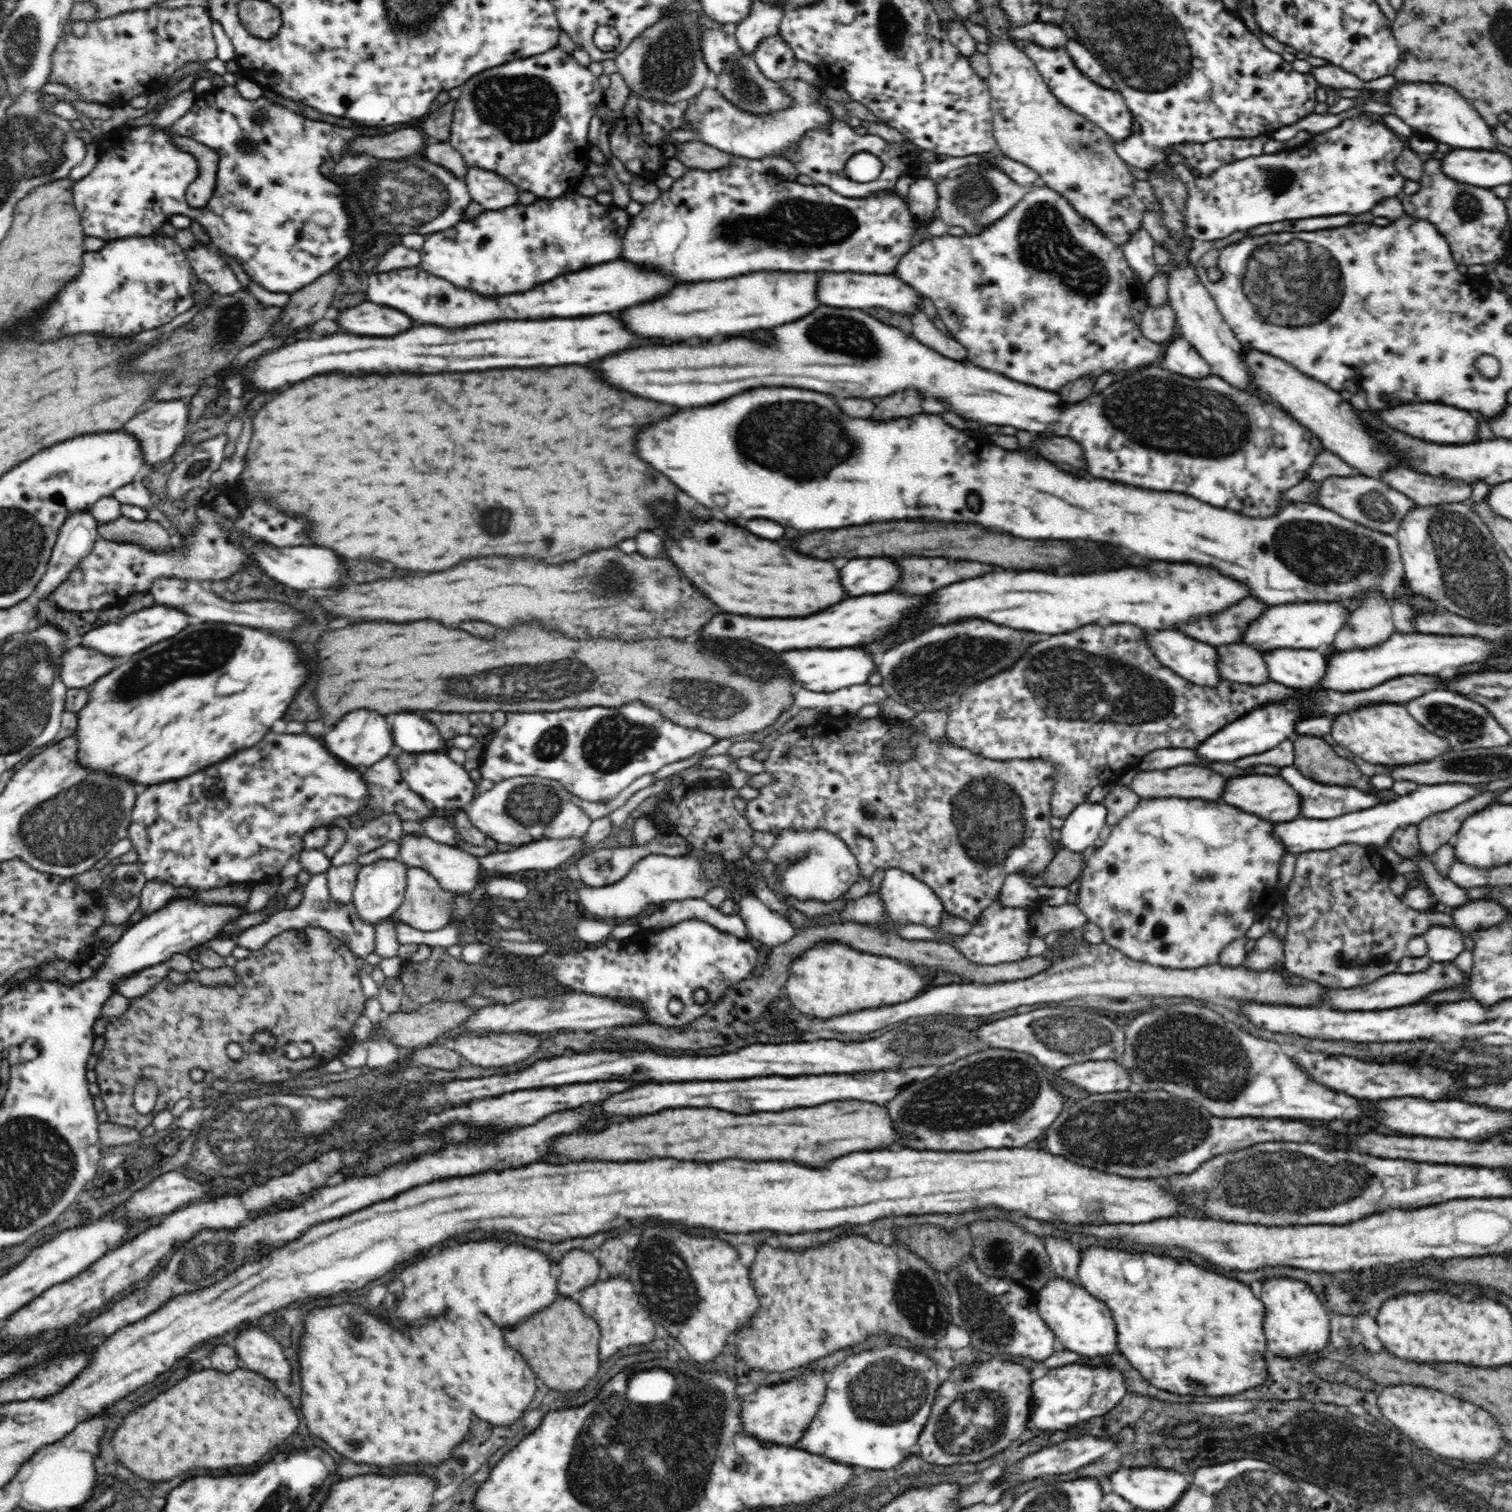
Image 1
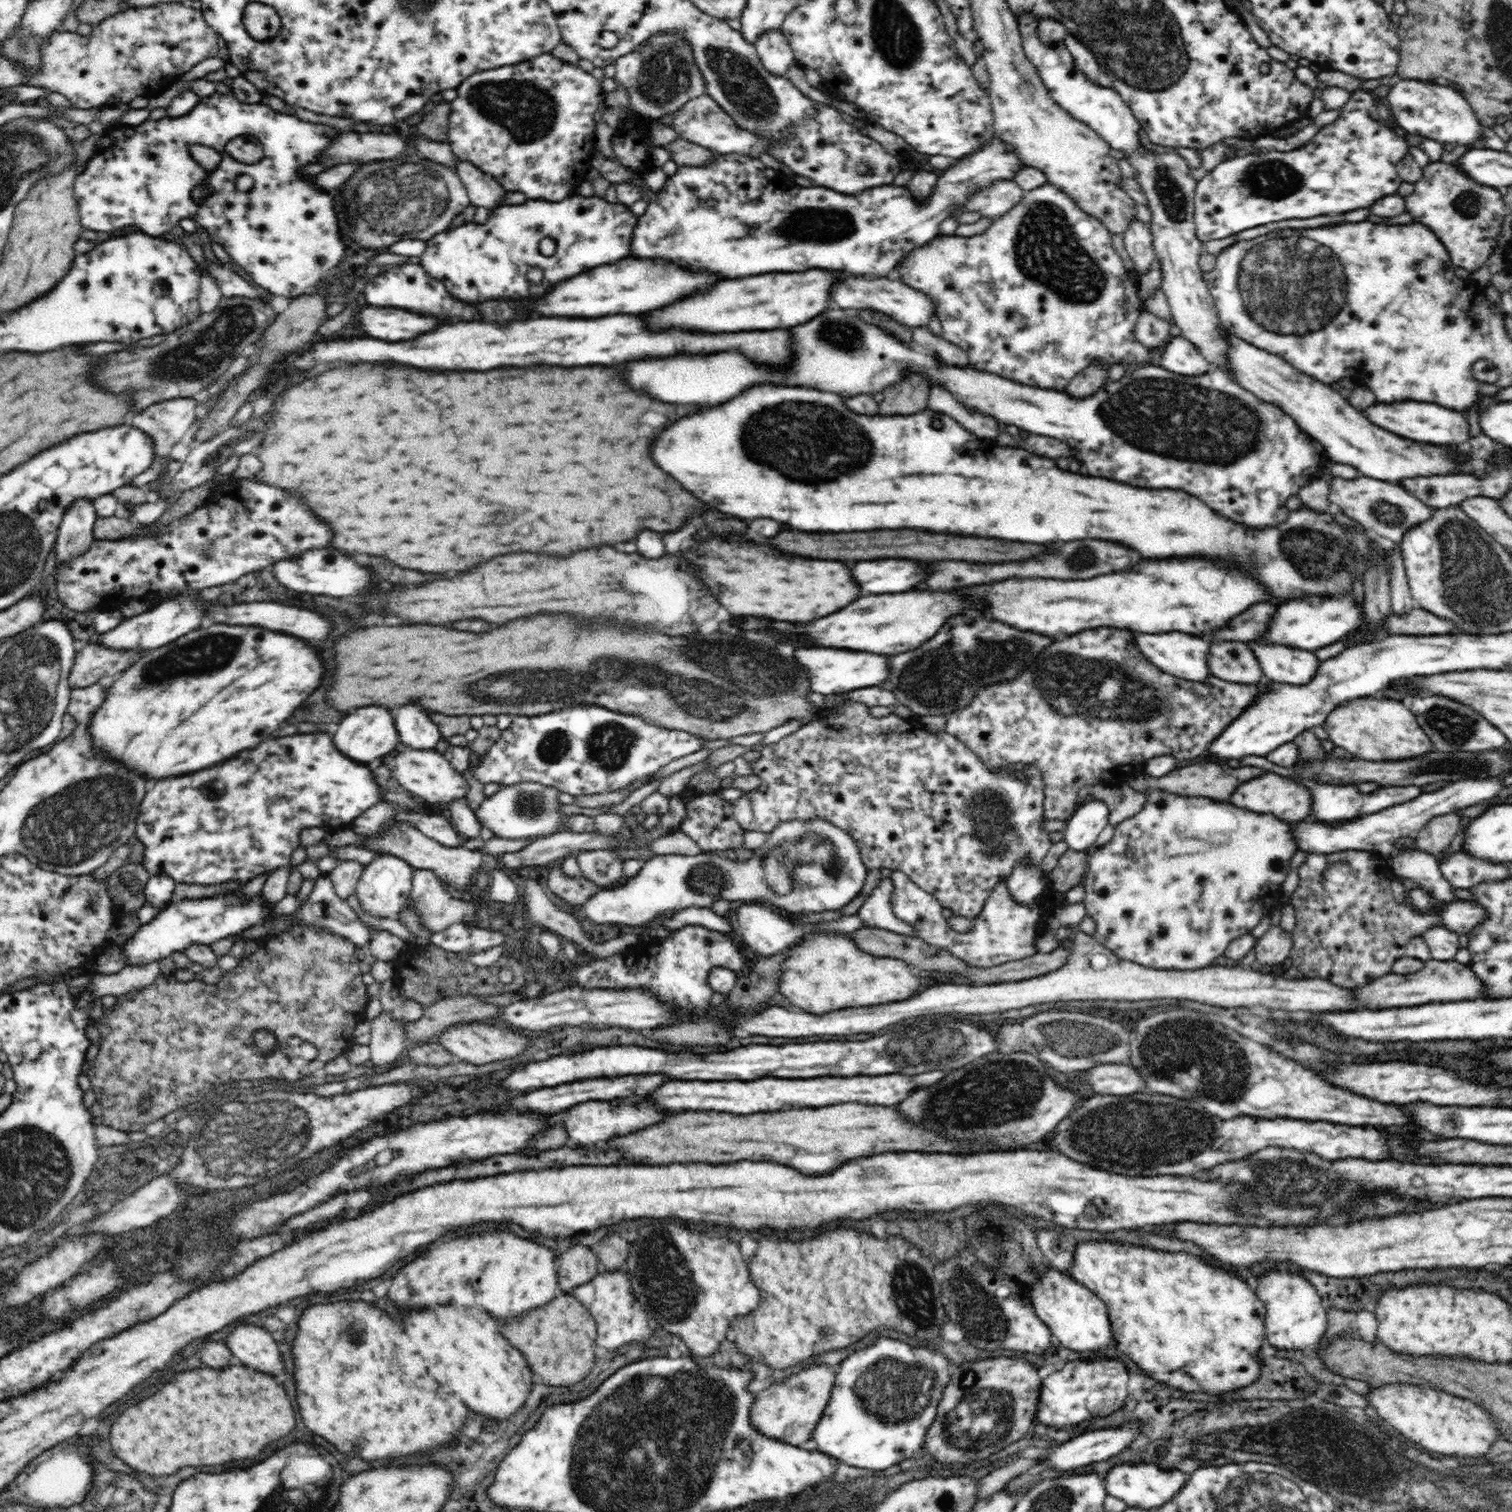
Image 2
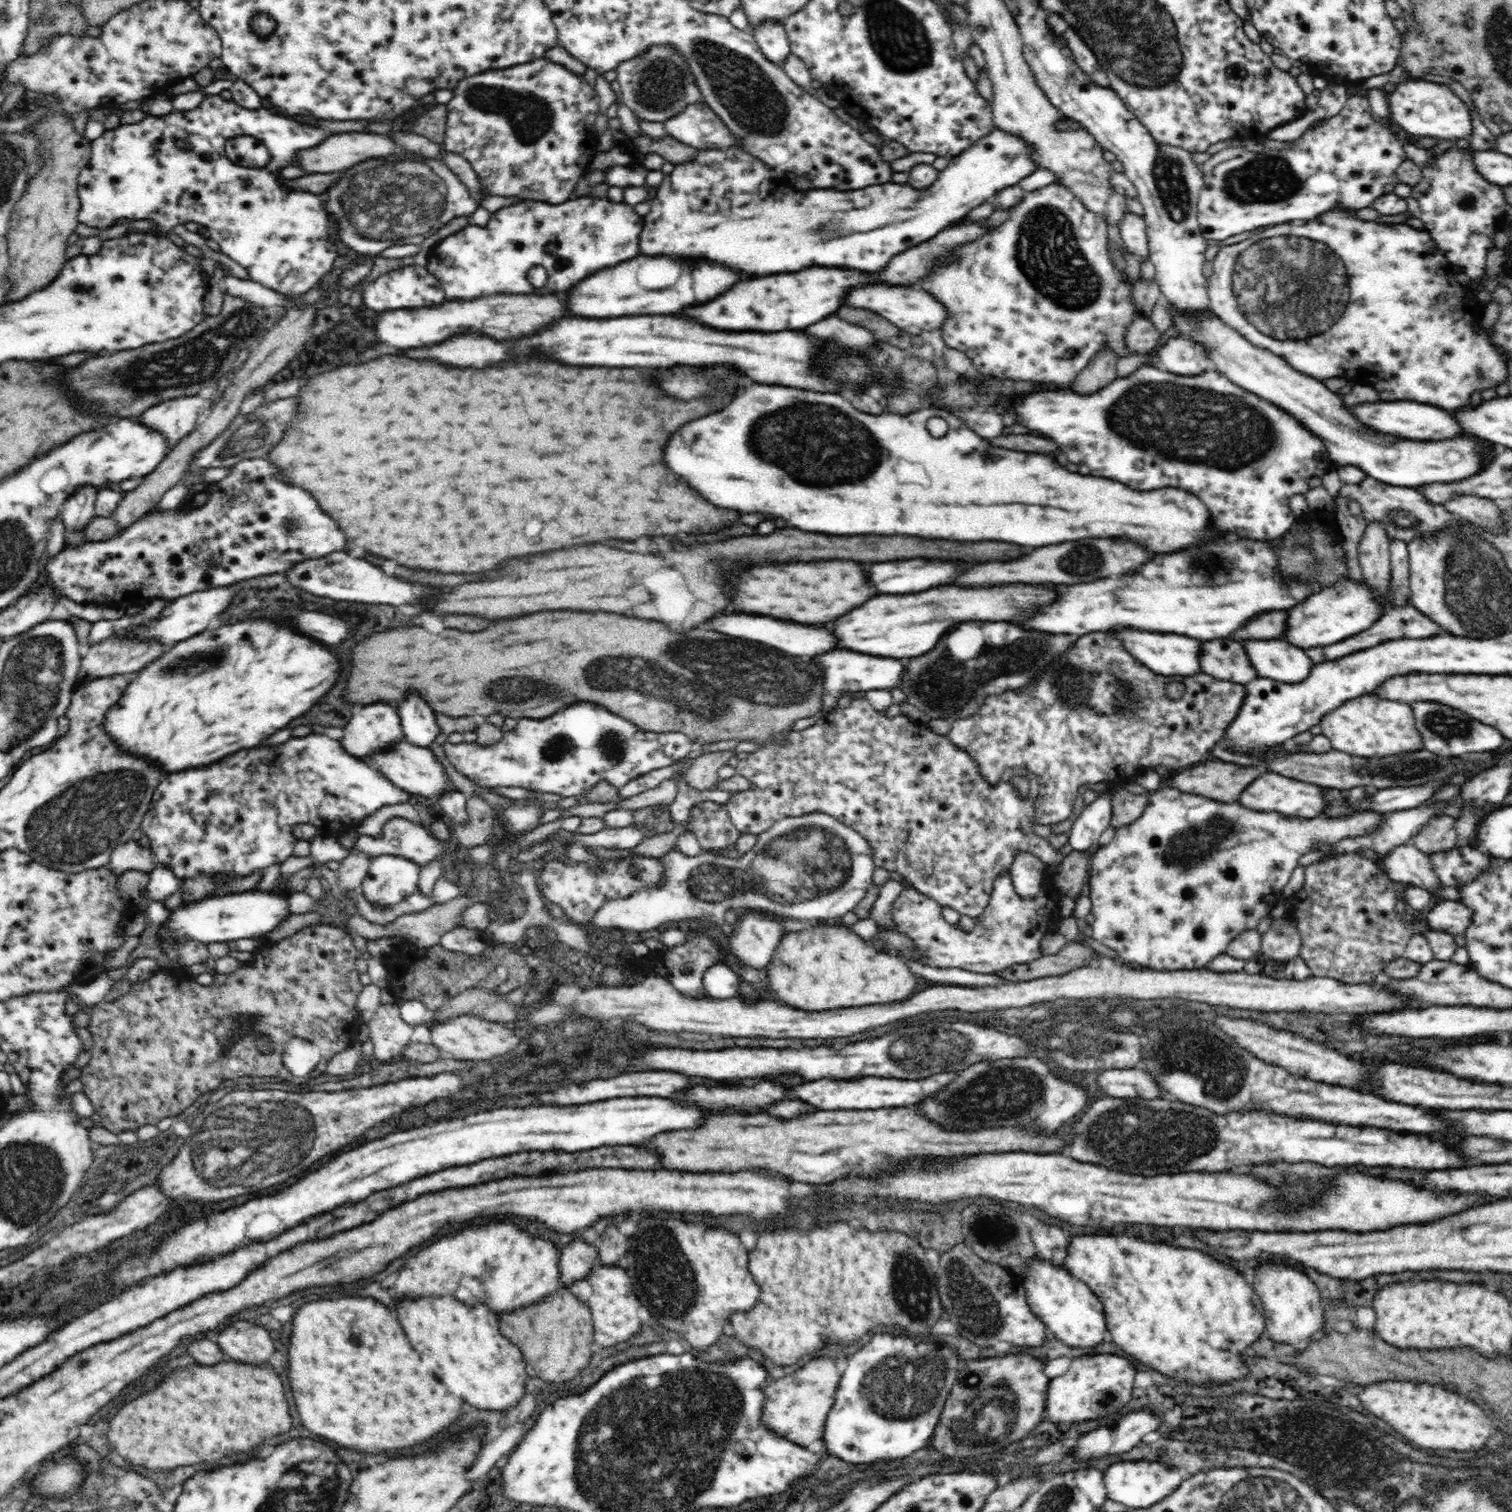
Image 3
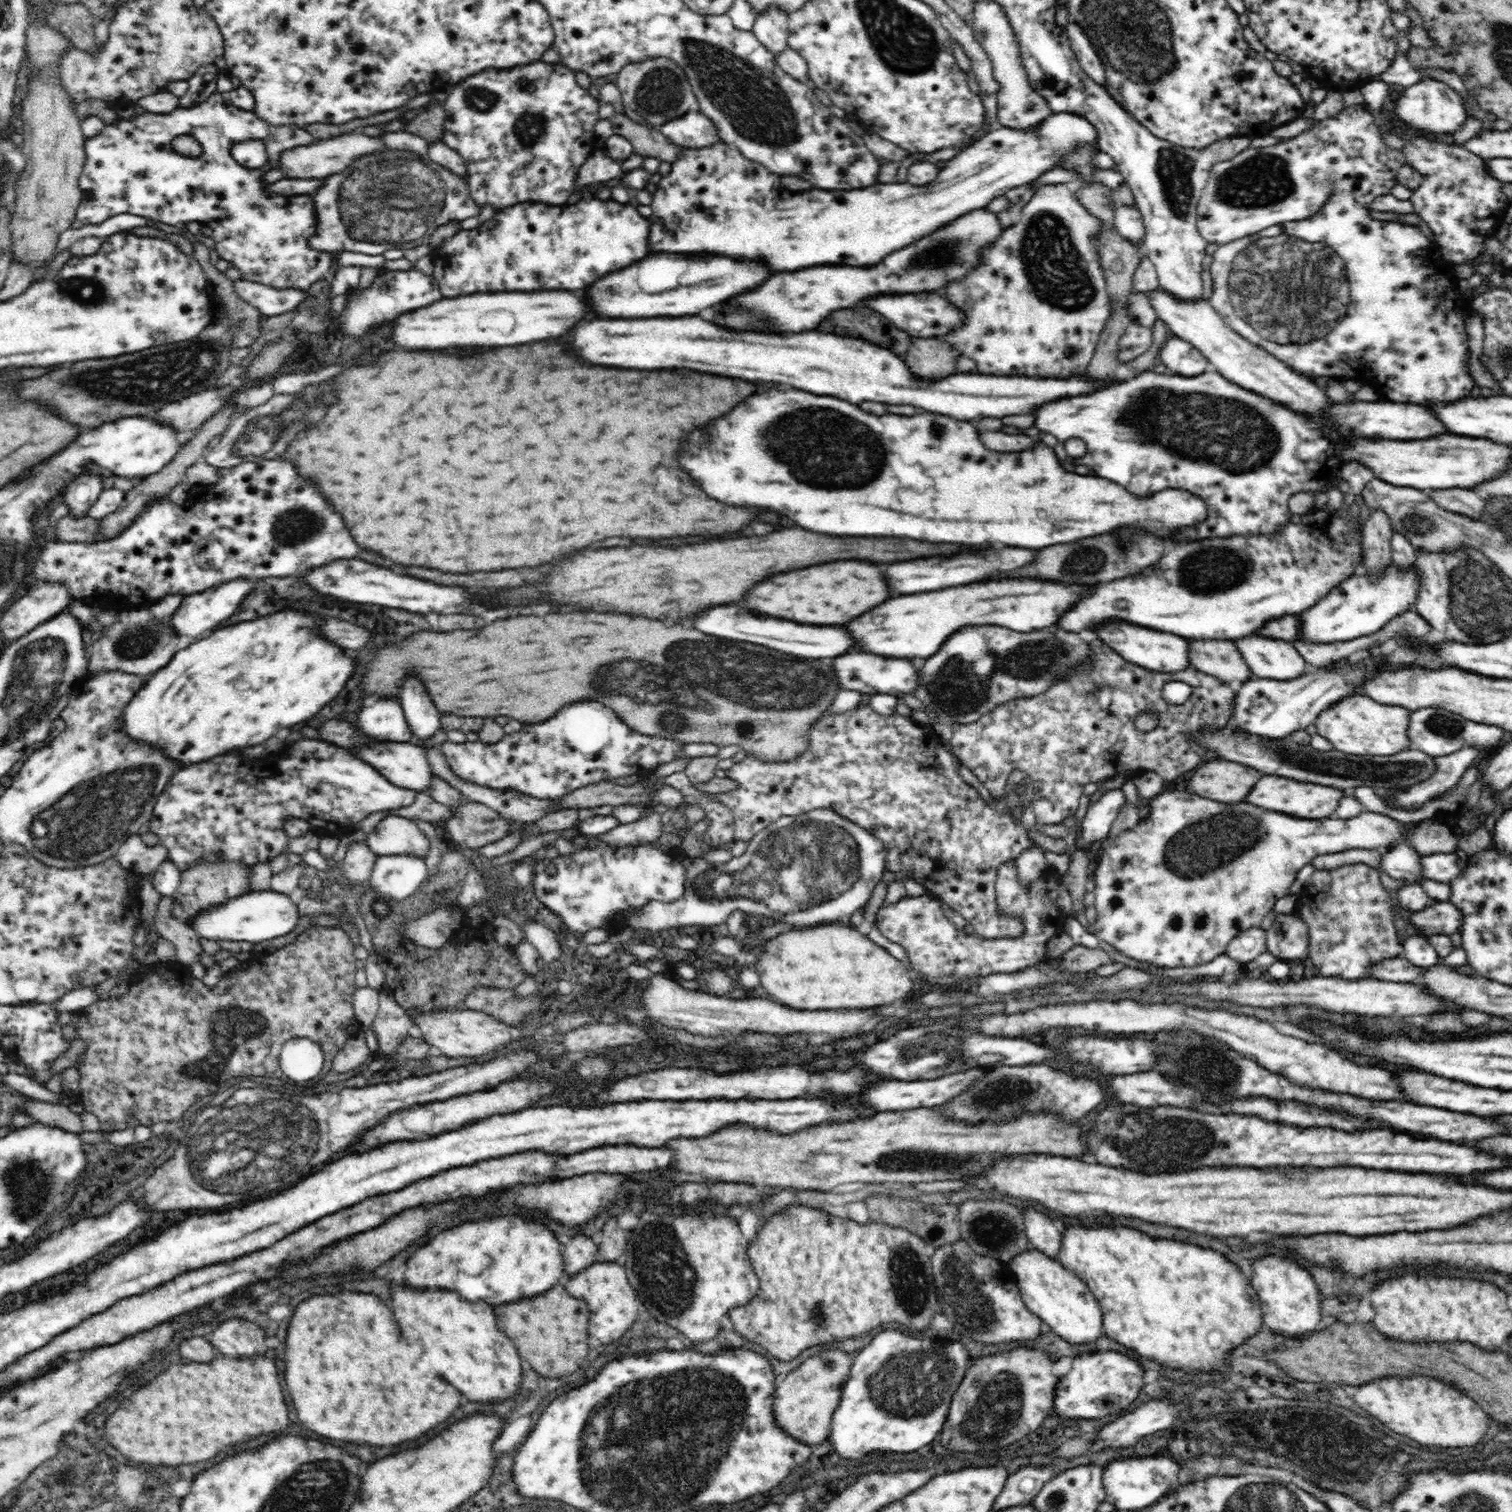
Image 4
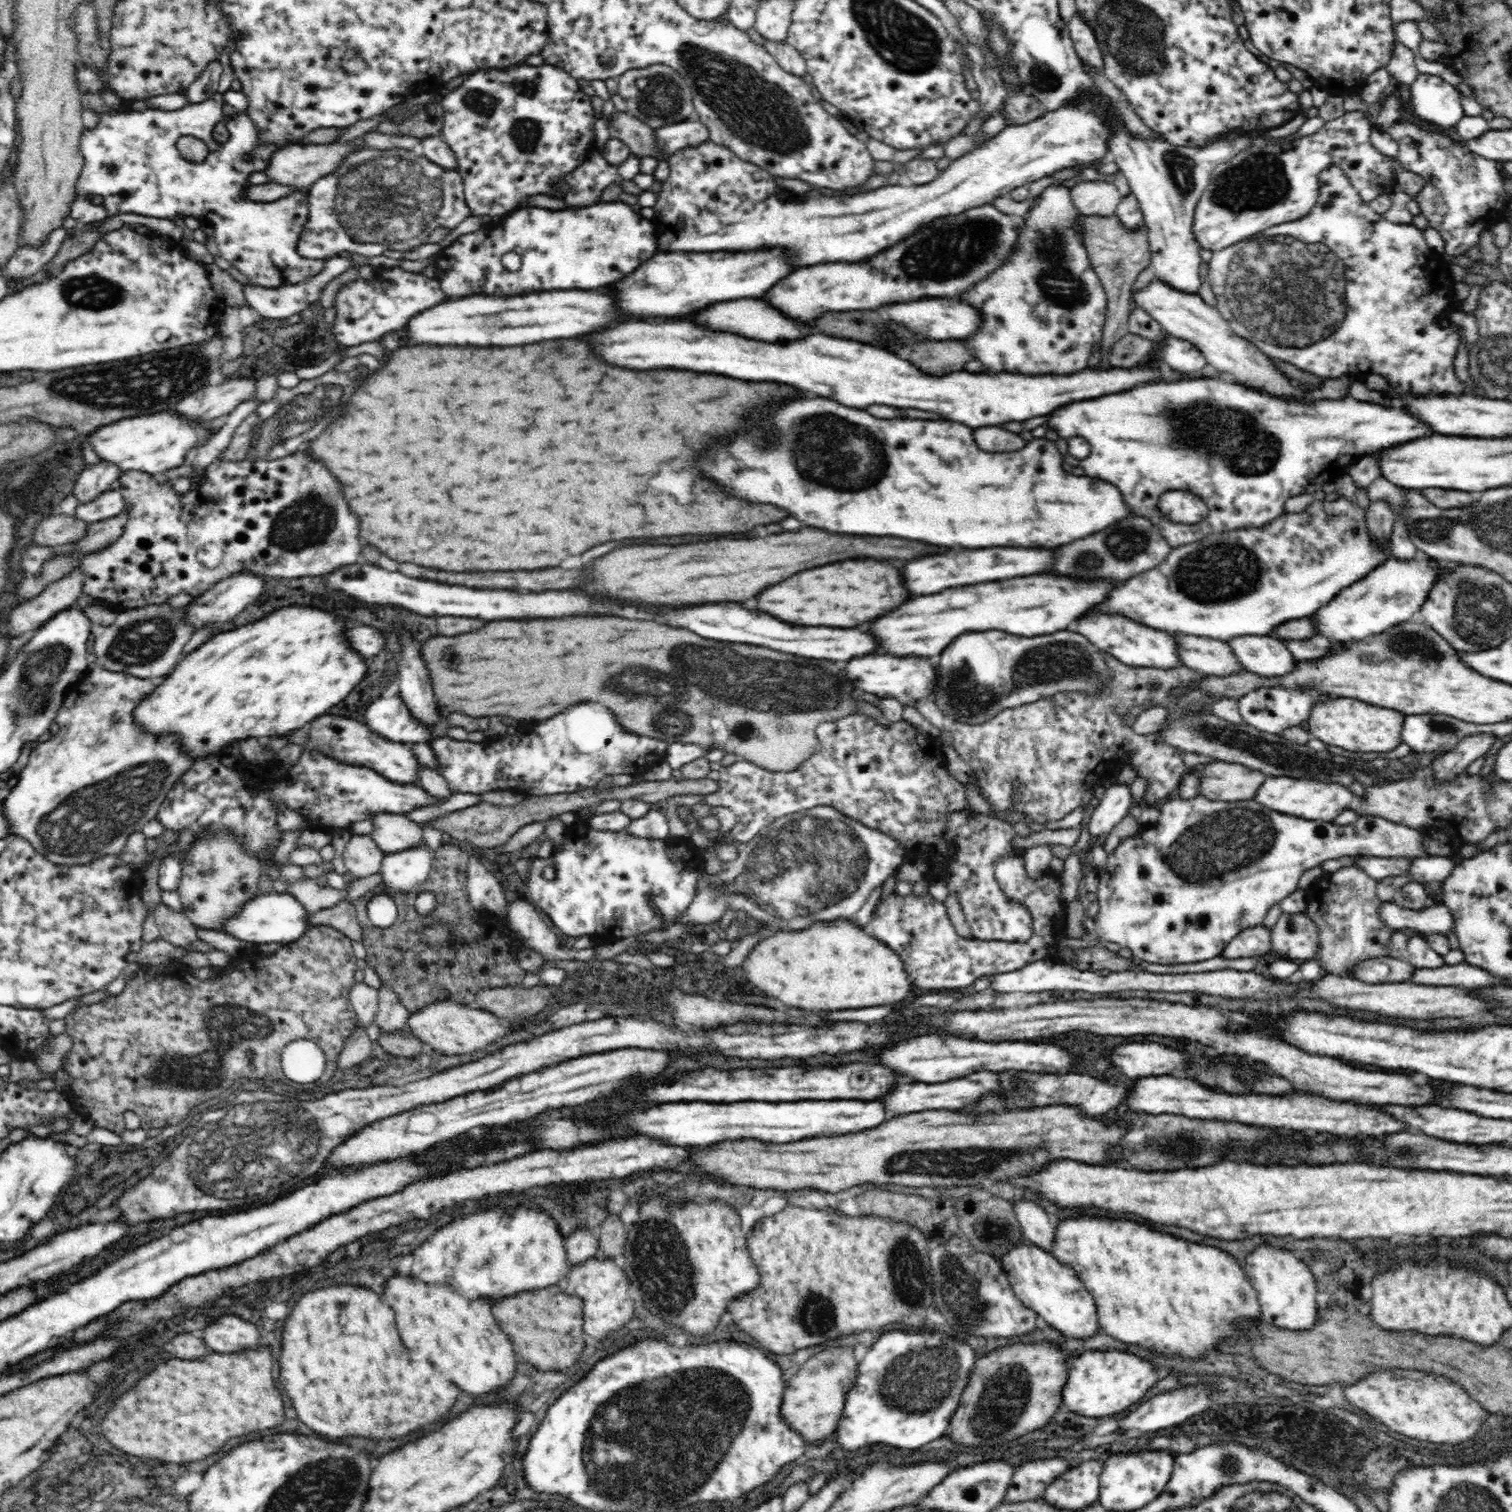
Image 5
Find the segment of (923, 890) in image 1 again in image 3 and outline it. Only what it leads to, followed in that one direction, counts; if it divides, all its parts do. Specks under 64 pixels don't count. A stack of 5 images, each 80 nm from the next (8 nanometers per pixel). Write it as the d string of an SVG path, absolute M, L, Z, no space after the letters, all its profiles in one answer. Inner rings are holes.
M1009 871L996 877L988 906L982 916L974 919L975 927L969 933L948 923L942 917L942 906L933 898L918 892L914 886L904 887L891 906L889 915L895 922L896 933L914 943L915 958L930 968L964 968L980 974L1002 972L1018 964L1038 961L1043 955L1040 943L1046 934L1058 931L1061 919L1057 904L1045 893L1052 886L1054 873L1044 872L1042 889L1033 899L1022 899L1010 879Z

